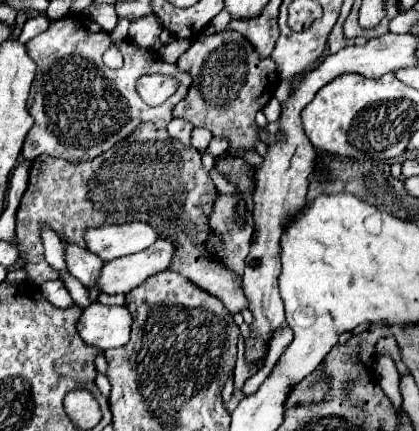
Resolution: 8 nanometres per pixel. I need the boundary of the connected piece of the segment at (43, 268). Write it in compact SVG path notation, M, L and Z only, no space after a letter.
M139 124L139 128L131 136L127 136L123 142L115 144L111 150L103 152L101 156L89 162L67 162L53 156L39 156L31 166L29 186L17 208L17 244L21 248L21 254L27 258L25 270L29 274L29 282L41 284L45 280L59 278L59 272L45 262L41 226L49 226L51 230L55 230L57 236L61 236L61 240L65 240L67 244L75 244L87 250L83 242L83 234L91 226L111 226L111 224L127 224L127 222L141 220L151 224L161 238L175 240L177 254L169 266L171 270L189 278L203 290L215 294L231 314L241 312L243 308L247 308L247 296L243 294L241 276L237 276L223 264L211 260L203 250L203 242L209 234L207 214L211 212L213 200L215 200L215 186L209 174L201 166L201 152L195 148L185 148L177 140L169 138L167 130L157 130L153 124Z

